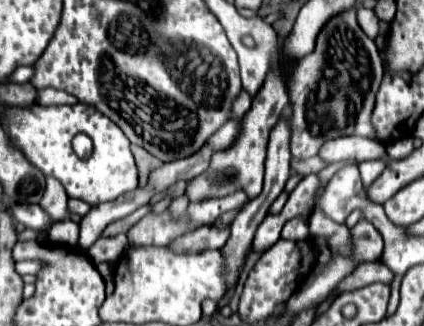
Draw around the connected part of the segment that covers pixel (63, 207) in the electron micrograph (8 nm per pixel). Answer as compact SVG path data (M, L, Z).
M49 179L47 181L47 189L45 189L45 195L41 199L41 207L55 219L55 221L63 221L67 219L67 193L63 191L63 187L55 181L55 179Z

